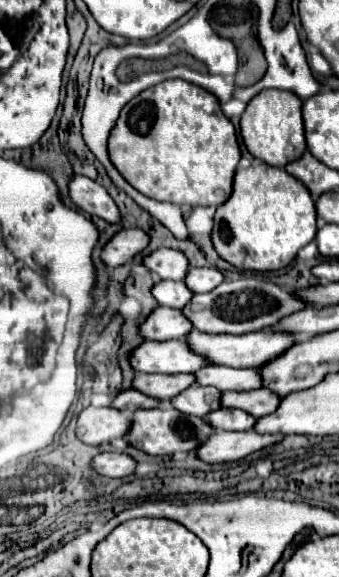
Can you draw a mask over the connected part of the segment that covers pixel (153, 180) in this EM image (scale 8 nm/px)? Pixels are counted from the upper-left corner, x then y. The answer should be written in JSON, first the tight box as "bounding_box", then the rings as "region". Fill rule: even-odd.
{"bounding_box":[109,80,241,208],"region":[[[165,80],[137,94],[121,110],[109,136],[109,156],[139,192],[159,202],[194,208],[227,202],[241,150],[217,96],[185,80]]]}

